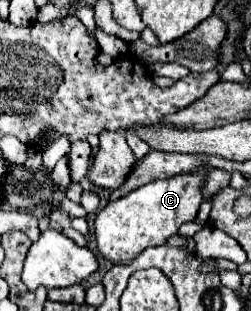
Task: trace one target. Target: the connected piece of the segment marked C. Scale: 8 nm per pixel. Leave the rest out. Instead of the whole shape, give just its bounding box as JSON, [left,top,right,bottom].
[93,172,207,264]

